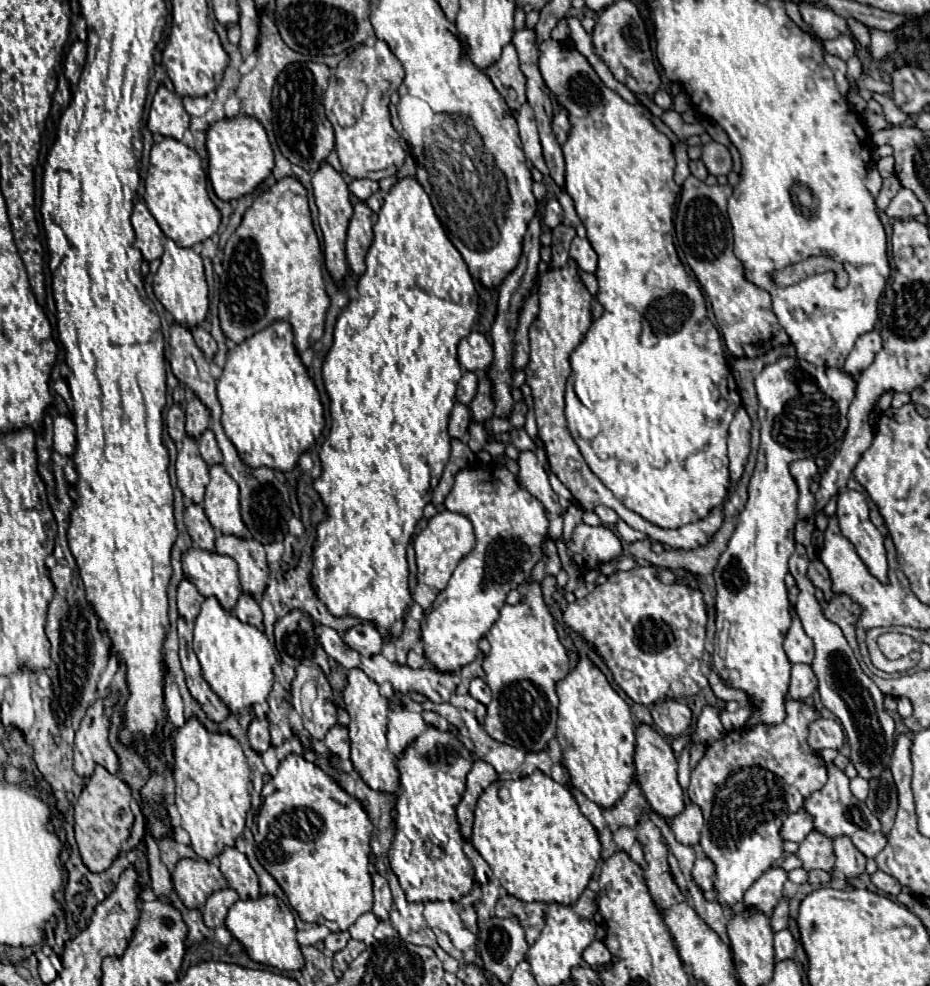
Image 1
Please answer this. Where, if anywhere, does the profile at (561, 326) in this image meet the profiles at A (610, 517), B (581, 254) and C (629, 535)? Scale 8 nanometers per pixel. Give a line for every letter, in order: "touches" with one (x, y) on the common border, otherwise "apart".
A: touches (608, 508)
B: touches (574, 262)
C: touches (633, 528)

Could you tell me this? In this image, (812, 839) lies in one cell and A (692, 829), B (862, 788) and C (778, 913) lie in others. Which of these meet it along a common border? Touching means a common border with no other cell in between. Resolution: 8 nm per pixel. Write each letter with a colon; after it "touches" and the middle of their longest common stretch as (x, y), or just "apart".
A: apart
B: apart
C: apart

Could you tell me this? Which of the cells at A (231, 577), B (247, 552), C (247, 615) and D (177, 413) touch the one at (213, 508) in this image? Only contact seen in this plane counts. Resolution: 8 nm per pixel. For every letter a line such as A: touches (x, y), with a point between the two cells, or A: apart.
A: apart
B: touches (232, 533)
C: apart
D: apart

